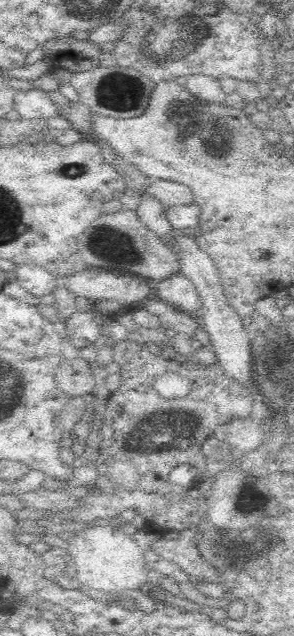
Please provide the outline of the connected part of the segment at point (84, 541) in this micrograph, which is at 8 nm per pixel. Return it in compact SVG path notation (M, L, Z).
M89 527L75 535L73 541L69 537L65 540L73 567L75 579L80 588L89 585L101 591L121 593L121 591L137 591L147 583L147 576L151 572L150 559L127 533L109 531L109 527Z

